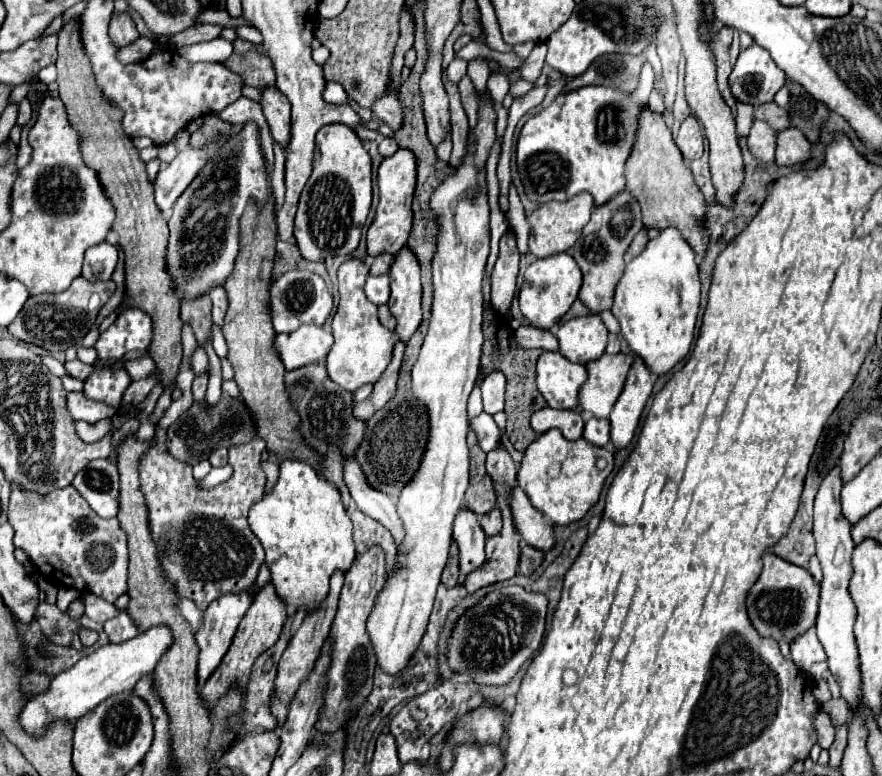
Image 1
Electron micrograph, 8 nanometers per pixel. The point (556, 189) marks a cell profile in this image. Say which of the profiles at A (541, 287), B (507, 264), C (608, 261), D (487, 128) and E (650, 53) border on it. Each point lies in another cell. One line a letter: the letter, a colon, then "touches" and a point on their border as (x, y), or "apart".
A: apart
B: apart
C: touches (610, 199)
D: apart
E: touches (652, 68)

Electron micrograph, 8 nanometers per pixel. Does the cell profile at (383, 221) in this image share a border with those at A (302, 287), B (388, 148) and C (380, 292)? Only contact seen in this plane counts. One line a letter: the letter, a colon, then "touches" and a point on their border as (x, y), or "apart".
A: apart
B: touches (392, 154)
C: apart

